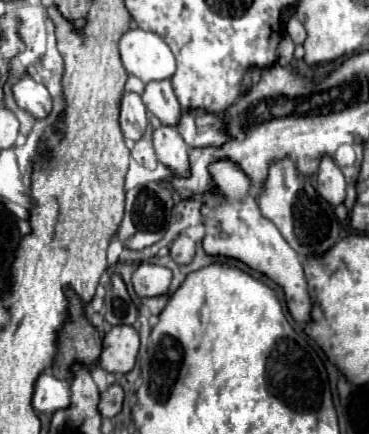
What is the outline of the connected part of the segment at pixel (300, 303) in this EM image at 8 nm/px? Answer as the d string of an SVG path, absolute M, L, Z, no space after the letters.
M219 160L219 162L211 164L209 170L215 180L215 186L223 198L215 210L209 210L207 206L203 206L203 222L207 226L207 234L203 238L205 252L241 260L249 268L259 270L265 276L269 276L273 282L281 284L285 290L289 312L295 318L295 322L309 324L313 304L309 298L303 264L299 262L299 256L295 254L295 250L285 242L285 238L281 236L277 226L271 220L261 216L251 180L231 160Z

